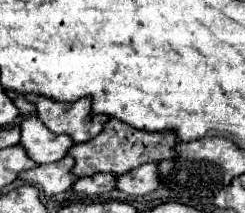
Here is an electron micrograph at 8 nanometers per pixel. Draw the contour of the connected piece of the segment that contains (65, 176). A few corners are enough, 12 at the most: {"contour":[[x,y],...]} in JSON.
{"contour":[[72,157],[22,171],[18,179],[58,195],[68,191]]}

